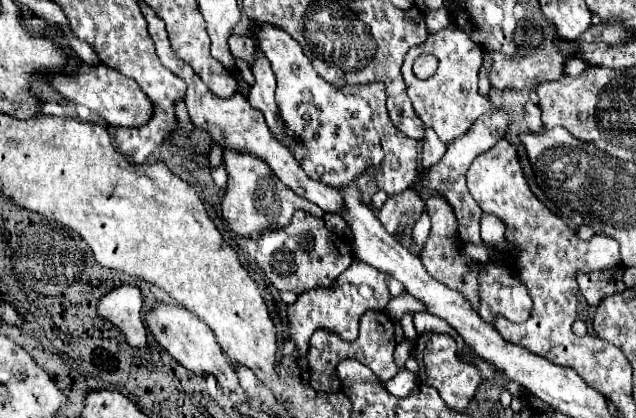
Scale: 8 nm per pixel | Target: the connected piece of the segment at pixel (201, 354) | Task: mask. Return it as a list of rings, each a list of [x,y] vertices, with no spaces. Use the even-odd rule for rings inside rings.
[[[156,302],[156,306],[152,310],[146,312],[146,324],[150,328],[150,332],[154,334],[154,340],[168,350],[184,368],[196,372],[196,374],[214,374],[218,378],[218,384],[222,386],[224,392],[232,392],[236,394],[240,400],[246,400],[244,390],[238,384],[238,376],[236,370],[232,366],[232,362],[224,356],[224,352],[220,350],[214,332],[190,310],[178,306],[178,304],[170,304],[170,302]]]

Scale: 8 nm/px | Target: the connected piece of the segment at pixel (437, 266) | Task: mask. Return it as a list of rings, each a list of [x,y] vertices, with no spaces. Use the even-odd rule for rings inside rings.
[[[428,200],[428,210],[432,216],[432,230],[430,236],[424,244],[424,250],[420,254],[420,260],[426,268],[426,272],[436,278],[438,282],[442,282],[444,286],[460,292],[472,306],[474,312],[478,312],[480,306],[480,282],[478,276],[482,272],[482,264],[474,258],[470,258],[464,252],[464,242],[458,238],[458,224],[456,224],[456,216],[452,214],[452,208],[446,200]]]

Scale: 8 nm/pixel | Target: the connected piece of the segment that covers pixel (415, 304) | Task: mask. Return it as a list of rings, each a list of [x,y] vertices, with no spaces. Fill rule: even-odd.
[[[400,294],[394,300],[390,300],[390,304],[386,308],[388,316],[394,316],[396,320],[400,320],[404,312],[424,312],[424,304],[420,300],[416,300],[412,294]],[[392,304],[394,304],[394,310],[392,310]]]

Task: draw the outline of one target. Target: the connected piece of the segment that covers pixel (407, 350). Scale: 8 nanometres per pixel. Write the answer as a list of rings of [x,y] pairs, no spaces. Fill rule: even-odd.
[[[402,338],[402,342],[396,346],[396,352],[394,352],[394,360],[400,368],[404,368],[406,360],[412,356],[412,350],[414,350],[414,342],[408,338]]]

